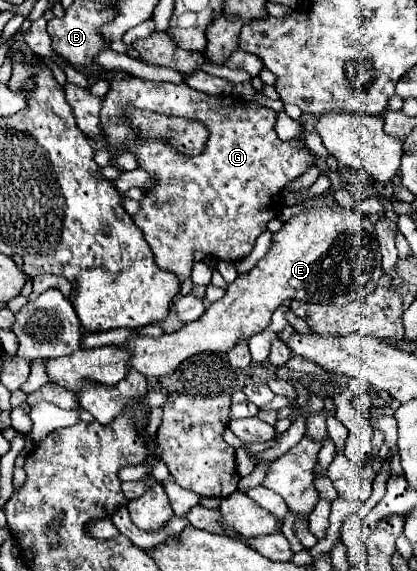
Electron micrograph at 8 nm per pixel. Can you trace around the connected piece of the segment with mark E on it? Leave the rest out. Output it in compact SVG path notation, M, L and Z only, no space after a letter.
M337 176L341 184L337 188L331 184L323 194L327 200L333 200L333 206L307 206L301 214L287 220L283 228L273 234L271 248L259 264L247 274L239 274L237 280L227 286L225 296L213 302L199 320L185 324L175 334L163 334L161 338L133 334L119 346L101 346L75 352L73 356L47 360L45 372L49 382L77 394L85 380L115 386L129 370L137 370L145 378L167 376L195 354L229 352L239 340L263 332L281 304L305 300L313 304L343 306L371 294L383 274L381 250L373 226L369 222L365 224L365 214L351 206L339 206L335 200L337 190L351 184L347 176Z

